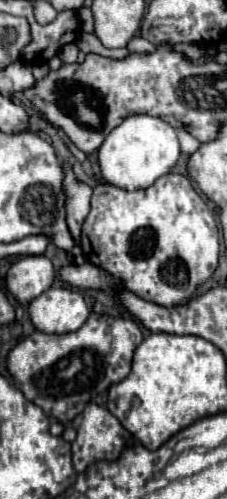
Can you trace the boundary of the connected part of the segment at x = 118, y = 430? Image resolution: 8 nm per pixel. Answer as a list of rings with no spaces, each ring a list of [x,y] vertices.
[[[88,404],[86,410],[74,418],[72,426],[78,432],[72,442],[72,462],[76,472],[86,470],[86,466],[96,460],[116,460],[130,438],[130,432],[118,418],[98,404]]]

